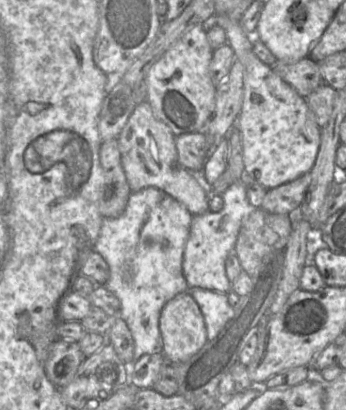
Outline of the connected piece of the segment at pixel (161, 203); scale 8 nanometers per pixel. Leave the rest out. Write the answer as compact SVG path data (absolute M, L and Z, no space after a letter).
M145 187L131 192L124 212L116 218L104 218L99 236L94 246L108 263L110 277L104 285L121 302L121 318L128 325L134 339L134 359L125 363L127 382L130 382L134 362L142 355L162 351L162 337L159 328L163 306L174 296L188 291L183 274L183 255L187 243L193 215L171 195L156 187Z

